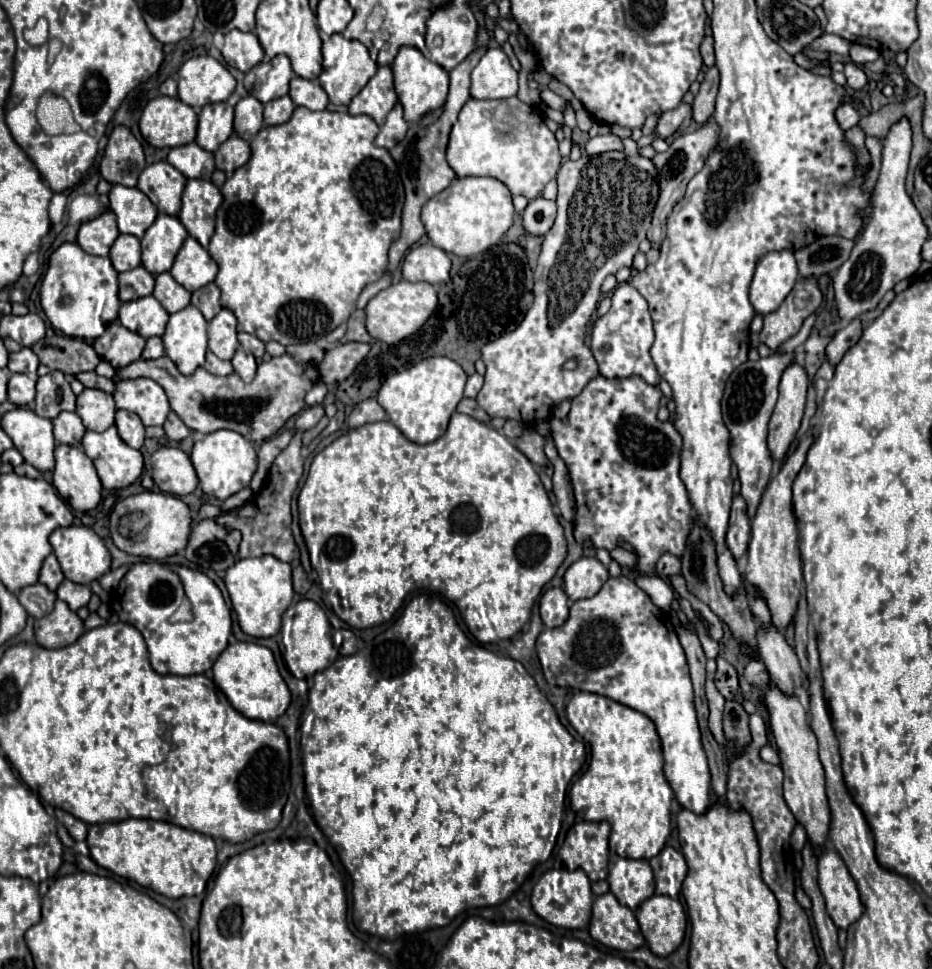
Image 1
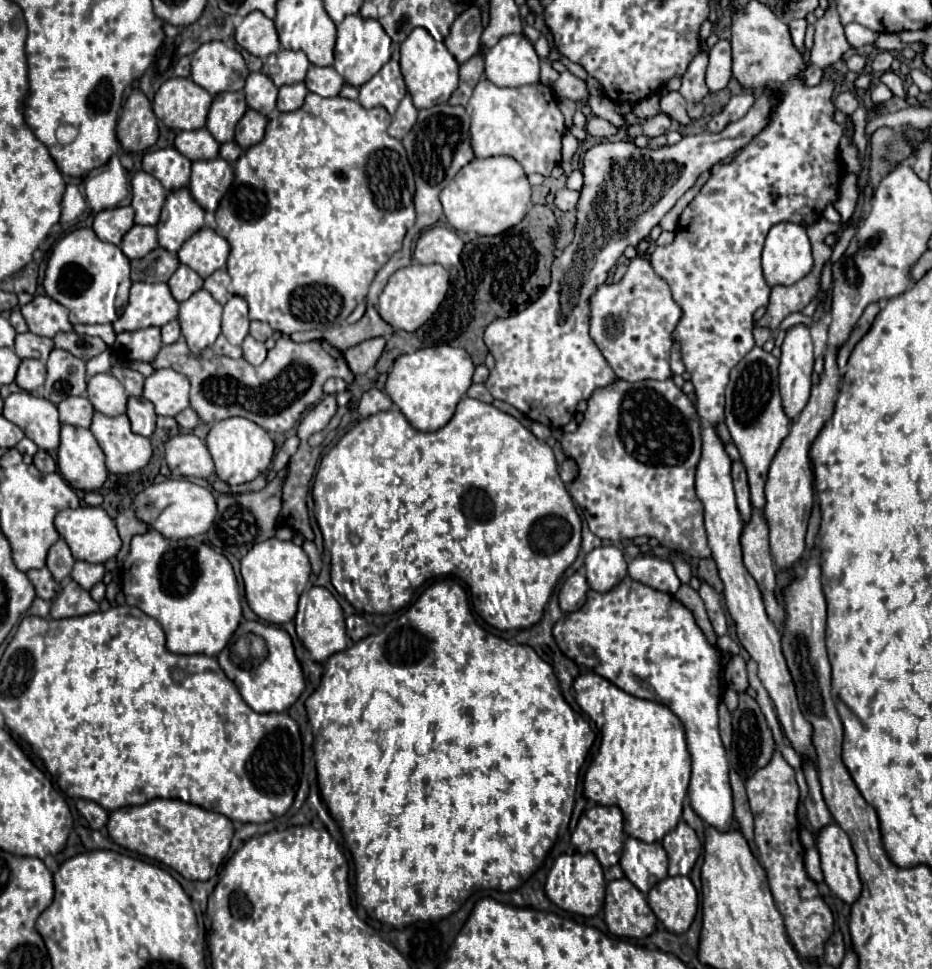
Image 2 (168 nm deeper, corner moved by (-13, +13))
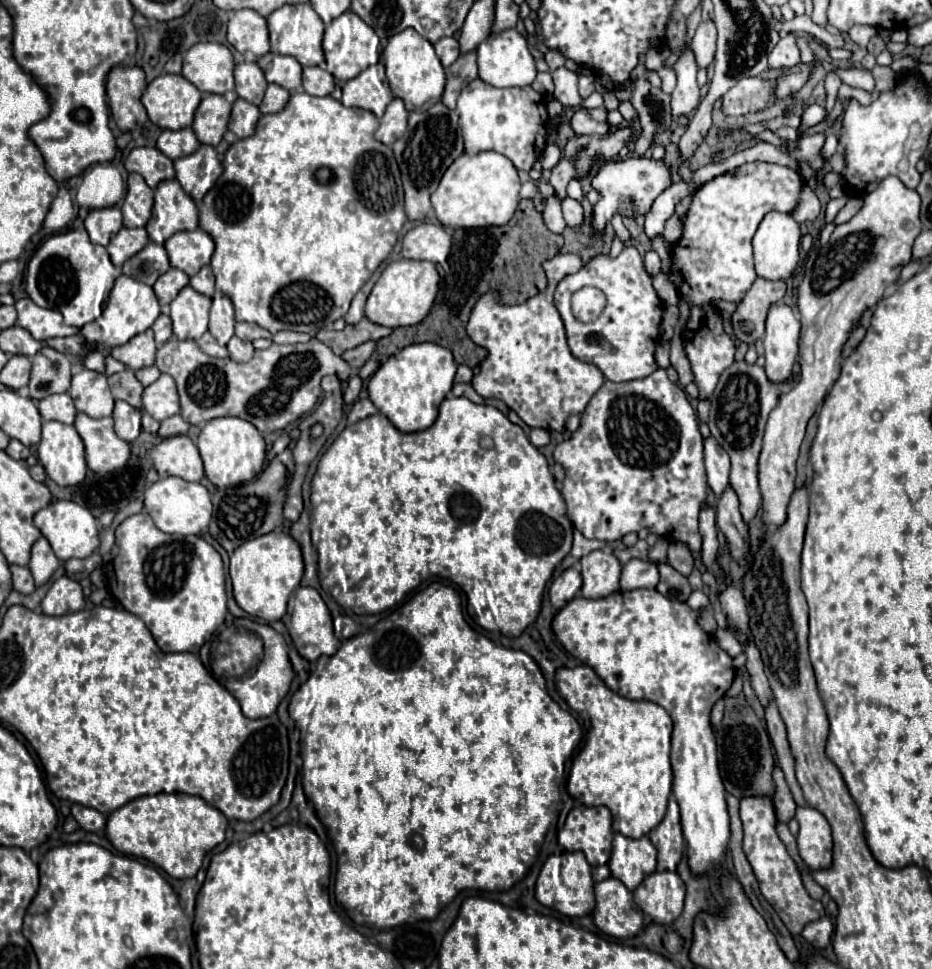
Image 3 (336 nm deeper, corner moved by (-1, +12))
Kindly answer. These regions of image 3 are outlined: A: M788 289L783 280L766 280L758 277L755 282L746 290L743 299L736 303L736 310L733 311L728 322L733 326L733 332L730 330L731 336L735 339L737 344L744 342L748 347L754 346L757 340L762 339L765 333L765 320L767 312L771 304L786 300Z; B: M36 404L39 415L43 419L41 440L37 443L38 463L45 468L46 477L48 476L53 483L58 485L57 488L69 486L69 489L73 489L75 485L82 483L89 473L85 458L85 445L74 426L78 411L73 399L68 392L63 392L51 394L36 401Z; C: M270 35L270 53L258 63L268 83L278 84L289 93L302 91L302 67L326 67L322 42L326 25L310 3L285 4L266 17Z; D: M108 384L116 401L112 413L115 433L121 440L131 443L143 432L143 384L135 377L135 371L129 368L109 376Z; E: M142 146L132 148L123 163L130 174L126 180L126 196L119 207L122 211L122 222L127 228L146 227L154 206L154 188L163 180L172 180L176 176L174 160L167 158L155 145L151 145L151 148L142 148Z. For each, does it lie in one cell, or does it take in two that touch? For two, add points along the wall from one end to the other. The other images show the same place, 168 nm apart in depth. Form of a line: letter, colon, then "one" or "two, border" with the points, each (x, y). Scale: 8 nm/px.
A: one
B: two, border (43, 420), (54, 419), (73, 425)
C: two, border (270, 53), (292, 55), (302, 66)
D: two, border (115, 400), (123, 399), (132, 407), (137, 407), (141, 410)
E: two, border (130, 173), (137, 173), (153, 189)

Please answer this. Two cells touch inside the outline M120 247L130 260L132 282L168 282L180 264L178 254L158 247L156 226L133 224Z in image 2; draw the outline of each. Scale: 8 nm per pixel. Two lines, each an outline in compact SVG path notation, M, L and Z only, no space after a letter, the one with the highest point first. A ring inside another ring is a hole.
M136 225L127 231L120 243L121 250L129 260L148 255L158 246L156 226Z
M158 247L148 255L130 260L132 282L168 282L179 267L178 254Z

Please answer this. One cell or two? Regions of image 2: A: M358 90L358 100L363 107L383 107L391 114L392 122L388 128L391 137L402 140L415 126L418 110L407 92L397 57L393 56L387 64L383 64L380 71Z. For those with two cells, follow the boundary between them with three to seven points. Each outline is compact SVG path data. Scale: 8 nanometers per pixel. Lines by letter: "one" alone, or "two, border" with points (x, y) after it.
A: two, border (408, 94), (399, 102), (394, 116)

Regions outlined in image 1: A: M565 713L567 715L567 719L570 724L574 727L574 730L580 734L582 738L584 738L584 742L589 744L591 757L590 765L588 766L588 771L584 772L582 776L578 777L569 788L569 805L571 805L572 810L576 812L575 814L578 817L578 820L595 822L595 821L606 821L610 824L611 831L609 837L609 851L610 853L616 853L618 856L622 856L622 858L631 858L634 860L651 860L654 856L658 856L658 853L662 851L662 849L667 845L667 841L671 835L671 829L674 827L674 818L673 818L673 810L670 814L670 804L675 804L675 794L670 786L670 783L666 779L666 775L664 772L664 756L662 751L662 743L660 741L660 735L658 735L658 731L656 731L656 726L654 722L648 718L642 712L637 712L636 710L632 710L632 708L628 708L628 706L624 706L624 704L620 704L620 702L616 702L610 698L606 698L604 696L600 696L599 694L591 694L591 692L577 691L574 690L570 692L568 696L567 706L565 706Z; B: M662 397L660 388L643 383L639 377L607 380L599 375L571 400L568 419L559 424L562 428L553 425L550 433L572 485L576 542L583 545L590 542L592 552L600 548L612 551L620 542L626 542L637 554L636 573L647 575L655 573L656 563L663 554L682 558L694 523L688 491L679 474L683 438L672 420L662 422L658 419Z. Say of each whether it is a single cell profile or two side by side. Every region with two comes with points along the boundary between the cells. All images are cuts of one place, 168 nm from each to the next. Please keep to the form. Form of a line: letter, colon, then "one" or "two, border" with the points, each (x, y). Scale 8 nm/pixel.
A: one
B: one

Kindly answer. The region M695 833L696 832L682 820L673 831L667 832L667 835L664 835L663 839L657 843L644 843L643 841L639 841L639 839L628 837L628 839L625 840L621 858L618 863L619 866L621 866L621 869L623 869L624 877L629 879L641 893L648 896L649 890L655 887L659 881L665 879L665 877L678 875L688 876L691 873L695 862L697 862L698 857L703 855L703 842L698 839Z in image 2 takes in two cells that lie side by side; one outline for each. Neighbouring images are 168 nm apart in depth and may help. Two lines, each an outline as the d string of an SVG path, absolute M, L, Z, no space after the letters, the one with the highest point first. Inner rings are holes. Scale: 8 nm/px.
M682 820L671 832L667 832L660 841L661 846L667 852L668 857L668 876L688 876L697 862L698 857L703 855L703 842L701 842L696 832Z
M628 837L625 840L619 866L641 893L648 896L650 889L668 876L667 852L657 843L644 843Z

